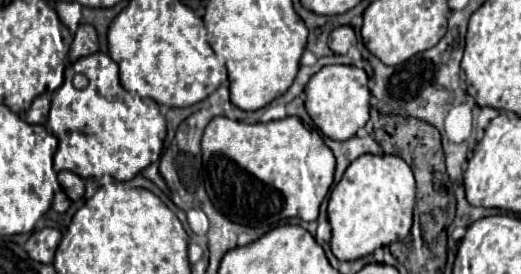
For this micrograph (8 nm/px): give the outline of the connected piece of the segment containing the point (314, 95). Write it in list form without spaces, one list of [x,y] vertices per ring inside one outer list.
[[[327,65],[319,73],[315,73],[305,87],[307,113],[321,129],[321,133],[335,141],[351,139],[359,127],[365,127],[371,109],[369,99],[371,93],[367,89],[367,73],[353,65]]]

